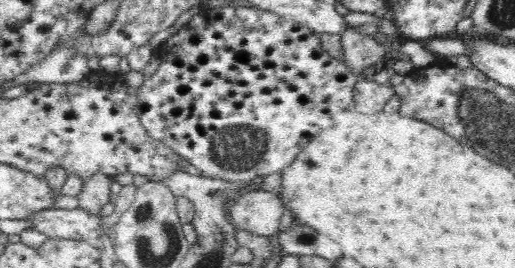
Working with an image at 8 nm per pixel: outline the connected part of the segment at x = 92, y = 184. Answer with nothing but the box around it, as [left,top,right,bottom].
[78,173,112,215]

